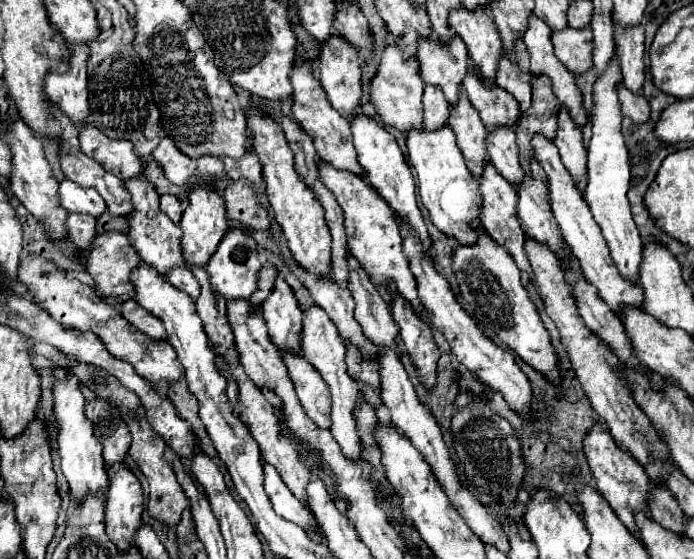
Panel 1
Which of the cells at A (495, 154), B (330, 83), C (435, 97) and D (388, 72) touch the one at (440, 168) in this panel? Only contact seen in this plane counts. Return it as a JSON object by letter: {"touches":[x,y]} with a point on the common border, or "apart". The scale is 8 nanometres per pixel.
{"A":"apart","B":"apart","C":{"touches":[435,130]},"D":{"touches":[414,130]}}

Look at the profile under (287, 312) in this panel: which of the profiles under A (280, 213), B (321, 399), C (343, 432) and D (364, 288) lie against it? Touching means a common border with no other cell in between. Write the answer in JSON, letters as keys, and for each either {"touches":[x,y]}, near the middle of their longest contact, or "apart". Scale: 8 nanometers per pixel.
{"A":"apart","B":{"touches":[291,353]},"C":{"touches":[300,333]},"D":"apart"}

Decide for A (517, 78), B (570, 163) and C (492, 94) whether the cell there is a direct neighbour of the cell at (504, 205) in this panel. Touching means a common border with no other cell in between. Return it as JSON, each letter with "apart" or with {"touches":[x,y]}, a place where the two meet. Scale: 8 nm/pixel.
{"A":"apart","B":"apart","C":"apart"}

